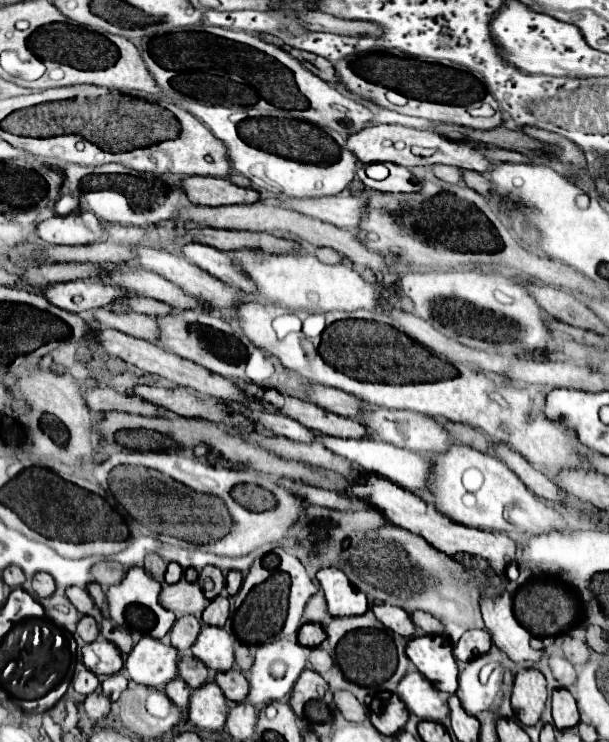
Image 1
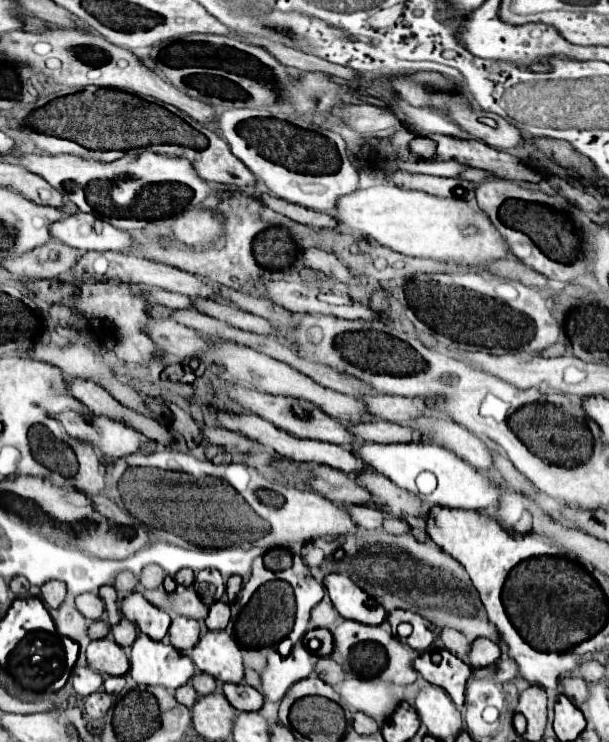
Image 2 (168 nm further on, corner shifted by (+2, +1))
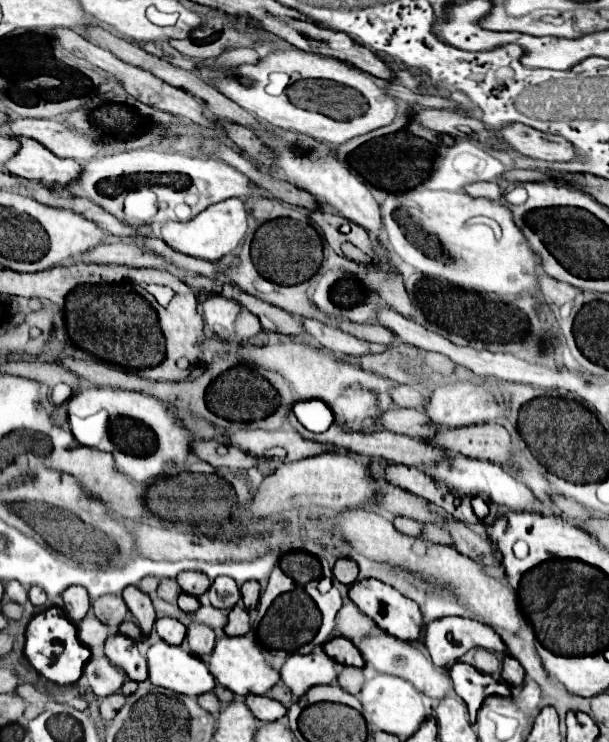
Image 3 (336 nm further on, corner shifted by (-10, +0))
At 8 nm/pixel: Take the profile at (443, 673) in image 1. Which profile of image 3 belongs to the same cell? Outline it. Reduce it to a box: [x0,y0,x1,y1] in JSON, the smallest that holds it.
[450,663,510,723]

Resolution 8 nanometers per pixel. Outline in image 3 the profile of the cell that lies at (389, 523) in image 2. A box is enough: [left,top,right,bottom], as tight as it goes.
[422,523,454,545]

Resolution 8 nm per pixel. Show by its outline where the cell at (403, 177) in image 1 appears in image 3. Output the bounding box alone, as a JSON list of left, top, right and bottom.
[464,183,502,199]

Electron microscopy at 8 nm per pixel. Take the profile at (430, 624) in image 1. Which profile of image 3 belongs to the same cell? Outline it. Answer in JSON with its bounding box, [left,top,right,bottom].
[474,649,502,679]

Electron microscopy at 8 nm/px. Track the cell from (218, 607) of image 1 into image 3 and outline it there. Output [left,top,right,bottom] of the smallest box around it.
[226,605,250,635]

